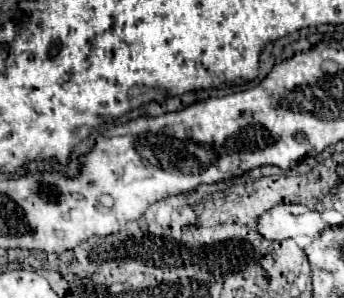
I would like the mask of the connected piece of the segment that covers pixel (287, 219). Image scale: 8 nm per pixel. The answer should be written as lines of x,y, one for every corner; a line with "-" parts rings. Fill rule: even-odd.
278,203
256,219
256,231
270,241
280,241
298,235
316,235
328,225
320,215
304,205

